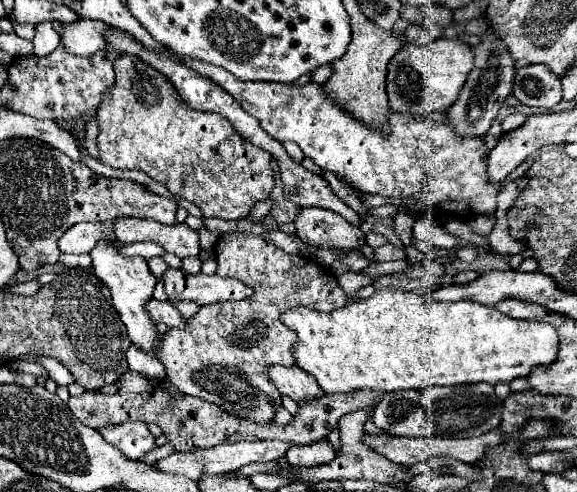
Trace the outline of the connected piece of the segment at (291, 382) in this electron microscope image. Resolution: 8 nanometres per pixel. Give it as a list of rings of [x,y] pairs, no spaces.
[[[271,366],[269,378],[275,382],[277,390],[283,396],[289,396],[297,404],[301,404],[301,400],[313,400],[313,398],[325,394],[325,392],[321,392],[317,380],[311,374],[307,374],[305,370],[301,370],[299,366],[295,366],[295,368]]]

